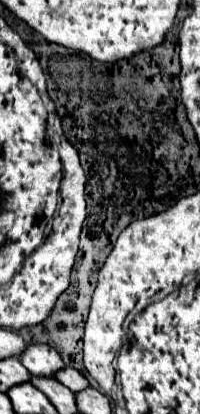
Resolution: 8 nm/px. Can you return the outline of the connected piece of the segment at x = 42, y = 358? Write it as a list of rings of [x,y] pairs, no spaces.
[[[29,344],[29,348],[19,356],[19,360],[33,376],[39,378],[55,378],[55,374],[65,368],[57,350],[45,344]]]

